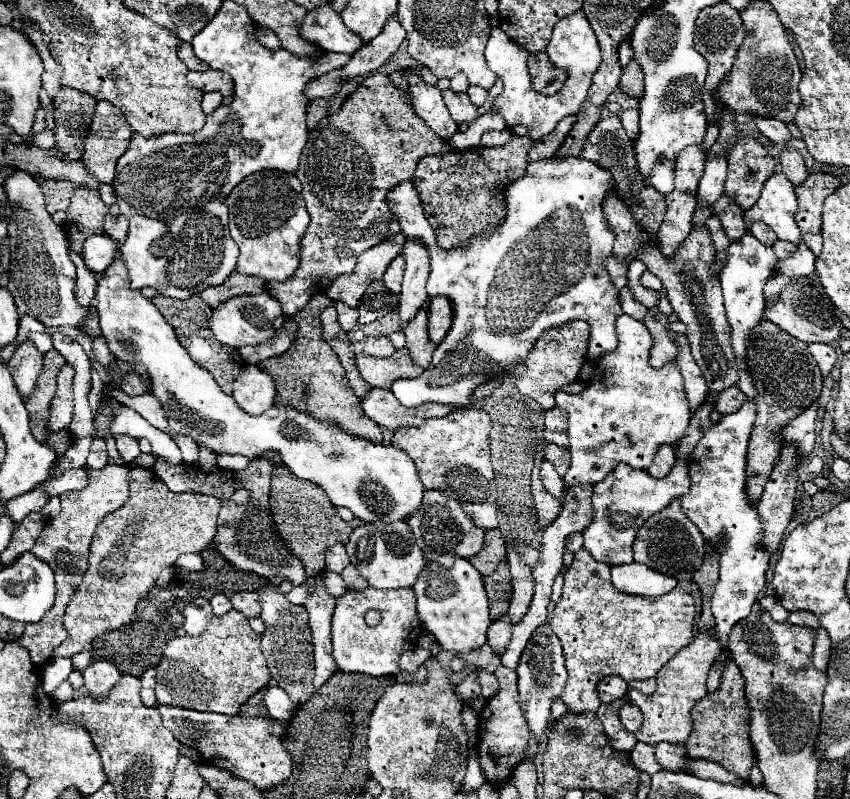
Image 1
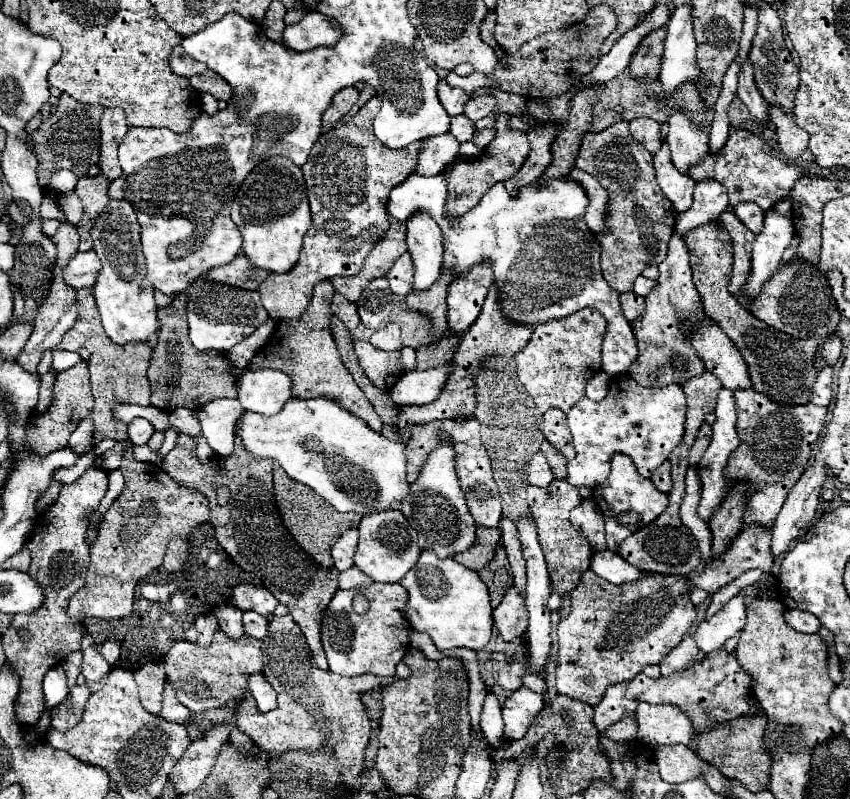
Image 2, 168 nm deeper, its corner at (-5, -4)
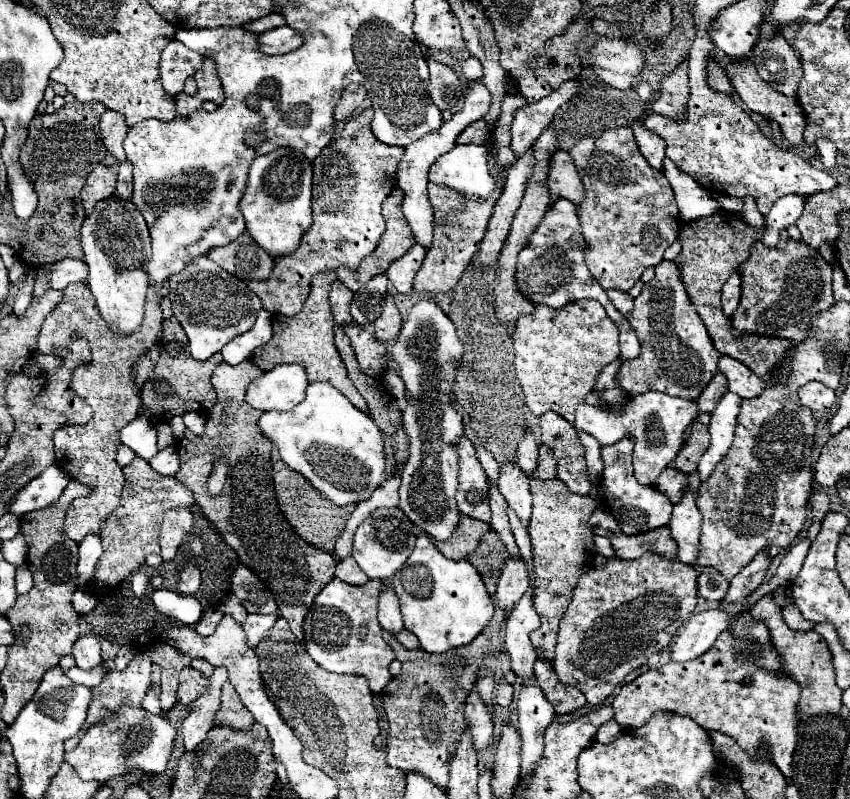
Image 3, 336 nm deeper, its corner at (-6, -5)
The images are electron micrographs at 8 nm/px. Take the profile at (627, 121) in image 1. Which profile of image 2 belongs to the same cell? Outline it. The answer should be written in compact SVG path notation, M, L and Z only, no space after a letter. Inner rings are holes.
M635 118L629 122L631 124L631 136L643 144L651 154L655 154L661 144L663 144L663 134L661 134L661 124L651 120L651 118Z

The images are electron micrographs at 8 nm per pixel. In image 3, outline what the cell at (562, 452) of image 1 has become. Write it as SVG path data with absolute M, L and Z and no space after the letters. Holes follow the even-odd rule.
M546 445L538 447L538 467L536 473L532 473L536 479L552 479L556 477L556 461L552 457L552 451Z

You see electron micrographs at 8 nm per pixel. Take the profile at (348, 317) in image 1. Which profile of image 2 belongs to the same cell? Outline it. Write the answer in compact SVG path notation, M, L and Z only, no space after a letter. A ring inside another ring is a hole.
M335 294L333 302L331 302L331 310L335 312L335 316L347 326L347 330L355 330L359 326L359 314L357 314L357 306L353 302L349 302L345 296Z

